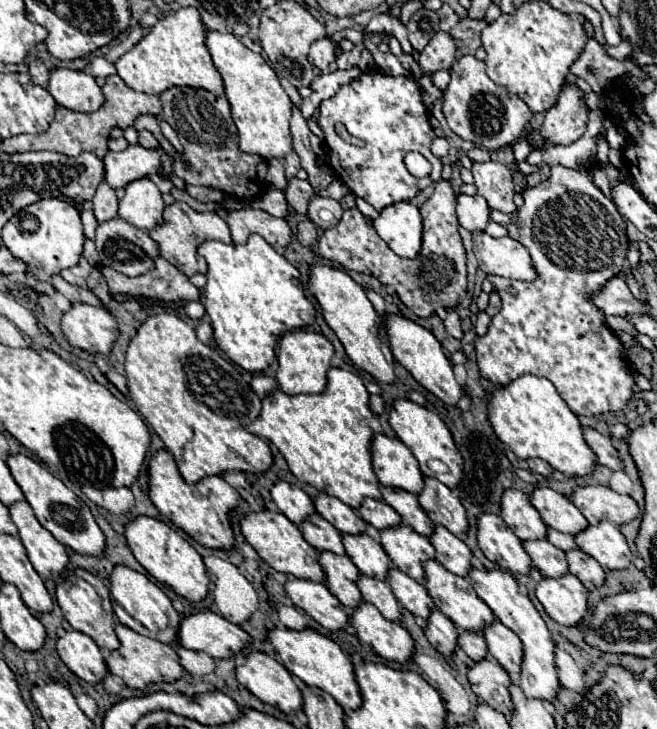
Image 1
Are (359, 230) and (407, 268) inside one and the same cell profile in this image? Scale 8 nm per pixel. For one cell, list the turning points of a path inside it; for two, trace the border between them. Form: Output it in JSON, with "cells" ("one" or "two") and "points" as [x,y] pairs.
{"cells":"one","points":[[377,241],[401,266]]}

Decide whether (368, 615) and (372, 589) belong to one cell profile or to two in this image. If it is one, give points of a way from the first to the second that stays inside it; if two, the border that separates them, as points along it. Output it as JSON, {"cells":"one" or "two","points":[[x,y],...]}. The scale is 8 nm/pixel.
{"cells":"two","points":[[362,602],[375,605],[385,619],[390,619],[391,621],[400,620]]}

